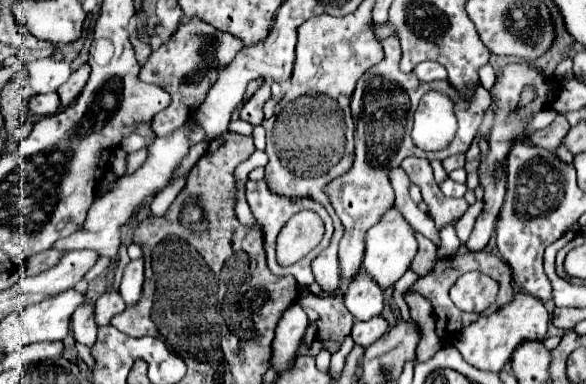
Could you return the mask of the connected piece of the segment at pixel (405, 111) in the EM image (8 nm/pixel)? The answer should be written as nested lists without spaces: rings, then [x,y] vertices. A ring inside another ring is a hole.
[[[388,37],[382,41],[384,47],[384,59],[374,65],[372,69],[368,69],[362,79],[358,79],[356,83],[356,91],[352,93],[352,117],[356,119],[356,155],[354,155],[354,163],[348,169],[348,173],[340,175],[340,179],[332,179],[332,183],[328,183],[328,197],[330,203],[336,211],[336,215],[340,217],[342,225],[346,227],[344,237],[340,241],[340,249],[338,249],[338,263],[340,263],[340,289],[346,291],[348,283],[358,275],[360,267],[362,267],[362,255],[364,255],[364,235],[366,231],[376,225],[384,211],[388,211],[394,205],[394,191],[392,185],[386,177],[386,173],[392,167],[398,167],[402,163],[402,159],[414,155],[414,157],[428,157],[432,159],[440,159],[444,161],[446,157],[454,155],[454,153],[466,153],[472,139],[476,137],[478,125],[484,117],[484,111],[488,111],[490,107],[490,93],[482,87],[476,85],[474,95],[468,99],[464,95],[460,95],[456,89],[448,81],[432,81],[432,83],[422,83],[414,73],[402,73],[398,69],[398,55],[400,55],[400,43],[396,37]],[[428,91],[442,91],[446,95],[452,95],[456,101],[456,117],[458,117],[458,133],[454,137],[454,141],[448,145],[448,149],[438,151],[438,153],[426,153],[422,149],[418,149],[412,143],[410,131],[412,131],[412,117],[414,117],[414,109],[418,107],[418,101],[422,99],[424,93]]]

